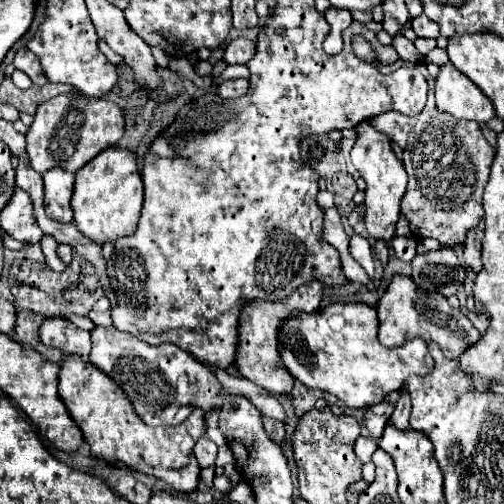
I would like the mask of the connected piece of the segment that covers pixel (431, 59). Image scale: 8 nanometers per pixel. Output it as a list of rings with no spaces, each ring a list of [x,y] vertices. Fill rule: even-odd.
[[[435,47],[433,51],[427,53],[425,61],[427,61],[427,63],[435,63],[435,65],[445,65],[445,63],[449,63],[449,57],[447,57],[447,51],[445,51],[445,49]]]

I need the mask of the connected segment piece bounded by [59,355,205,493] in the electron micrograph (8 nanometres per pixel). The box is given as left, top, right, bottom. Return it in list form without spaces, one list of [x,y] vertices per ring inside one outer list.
[[[81,355],[63,357],[59,371],[59,395],[67,405],[71,417],[83,431],[83,437],[95,457],[103,457],[111,463],[121,461],[135,471],[165,479],[169,485],[183,493],[197,487],[199,465],[193,455],[193,447],[205,433],[205,417],[201,409],[193,409],[185,423],[179,423],[175,427],[149,427],[141,421],[141,417],[137,417],[137,413],[133,411],[133,403],[127,399],[121,387],[93,363],[81,359]]]

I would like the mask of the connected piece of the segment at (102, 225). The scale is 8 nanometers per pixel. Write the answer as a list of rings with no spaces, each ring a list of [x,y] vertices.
[[[111,147],[111,151],[101,151],[97,159],[77,173],[75,189],[71,197],[73,221],[77,229],[97,243],[117,241],[129,237],[137,229],[139,211],[143,205],[143,183],[135,157],[127,149]]]

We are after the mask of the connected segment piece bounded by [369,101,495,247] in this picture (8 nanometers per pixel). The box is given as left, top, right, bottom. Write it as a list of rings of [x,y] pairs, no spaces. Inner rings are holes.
[[[431,101],[417,117],[391,111],[387,113],[387,121],[385,115],[369,121],[403,149],[403,167],[409,183],[401,199],[401,213],[409,219],[411,233],[419,239],[433,237],[443,247],[463,243],[467,229],[477,227],[483,217],[483,189],[495,155],[495,149],[485,141],[479,125],[441,113]]]

